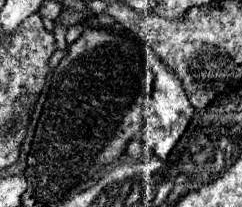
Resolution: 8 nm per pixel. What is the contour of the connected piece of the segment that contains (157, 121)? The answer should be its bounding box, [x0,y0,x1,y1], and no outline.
[142,47,194,159]

